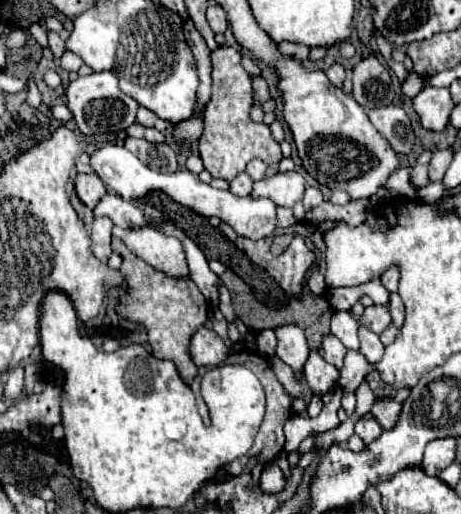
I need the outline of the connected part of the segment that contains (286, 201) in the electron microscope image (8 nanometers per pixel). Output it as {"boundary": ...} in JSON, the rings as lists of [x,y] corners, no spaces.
{"boundary":[[[277,172],[275,176],[263,178],[255,182],[251,196],[267,196],[273,198],[277,206],[287,206],[291,208],[295,202],[303,198],[305,190],[305,180],[299,172]]]}

